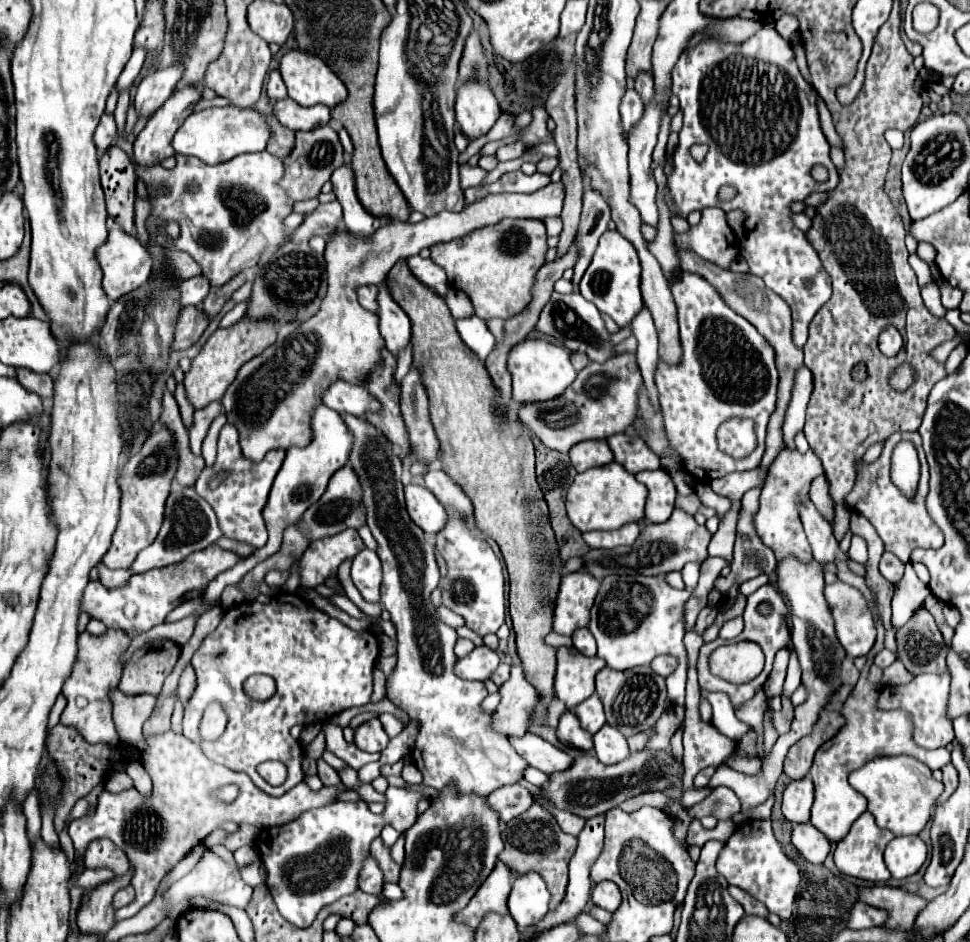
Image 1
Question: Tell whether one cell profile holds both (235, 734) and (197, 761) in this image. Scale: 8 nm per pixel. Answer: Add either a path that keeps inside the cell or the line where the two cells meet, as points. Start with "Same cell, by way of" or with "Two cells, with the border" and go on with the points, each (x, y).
Two cells, with the border (182, 734), (190, 741), (197, 743), (202, 753), (205, 753), (206, 757), (211, 758), (214, 763), (219, 763), (232, 771), (246, 773), (247, 775)

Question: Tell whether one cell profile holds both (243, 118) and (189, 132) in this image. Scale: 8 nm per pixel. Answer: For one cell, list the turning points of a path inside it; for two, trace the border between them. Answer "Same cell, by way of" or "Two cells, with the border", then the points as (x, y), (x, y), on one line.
Same cell, by way of (216, 128)

